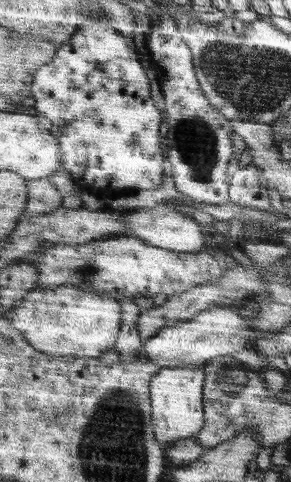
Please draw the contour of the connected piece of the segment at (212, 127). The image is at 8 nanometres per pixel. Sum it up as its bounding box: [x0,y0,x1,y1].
[154,21,236,204]

